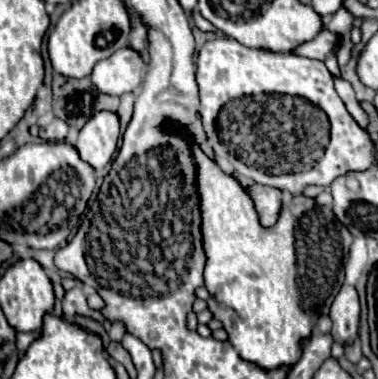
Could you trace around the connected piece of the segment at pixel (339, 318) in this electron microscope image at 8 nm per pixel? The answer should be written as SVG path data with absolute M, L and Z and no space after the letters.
M343 285L339 295L335 297L335 303L331 305L329 313L333 321L331 335L335 341L341 341L343 345L351 343L357 337L359 327L359 295L353 285Z

